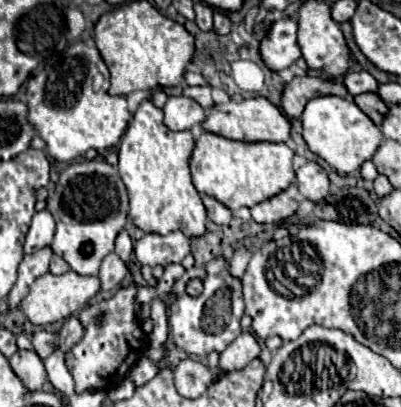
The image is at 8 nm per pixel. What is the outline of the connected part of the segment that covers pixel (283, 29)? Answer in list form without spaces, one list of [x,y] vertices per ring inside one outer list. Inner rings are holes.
[[[292,19],[274,21],[268,27],[264,39],[260,41],[260,57],[268,69],[278,73],[302,57],[296,43],[296,31],[298,25]]]

